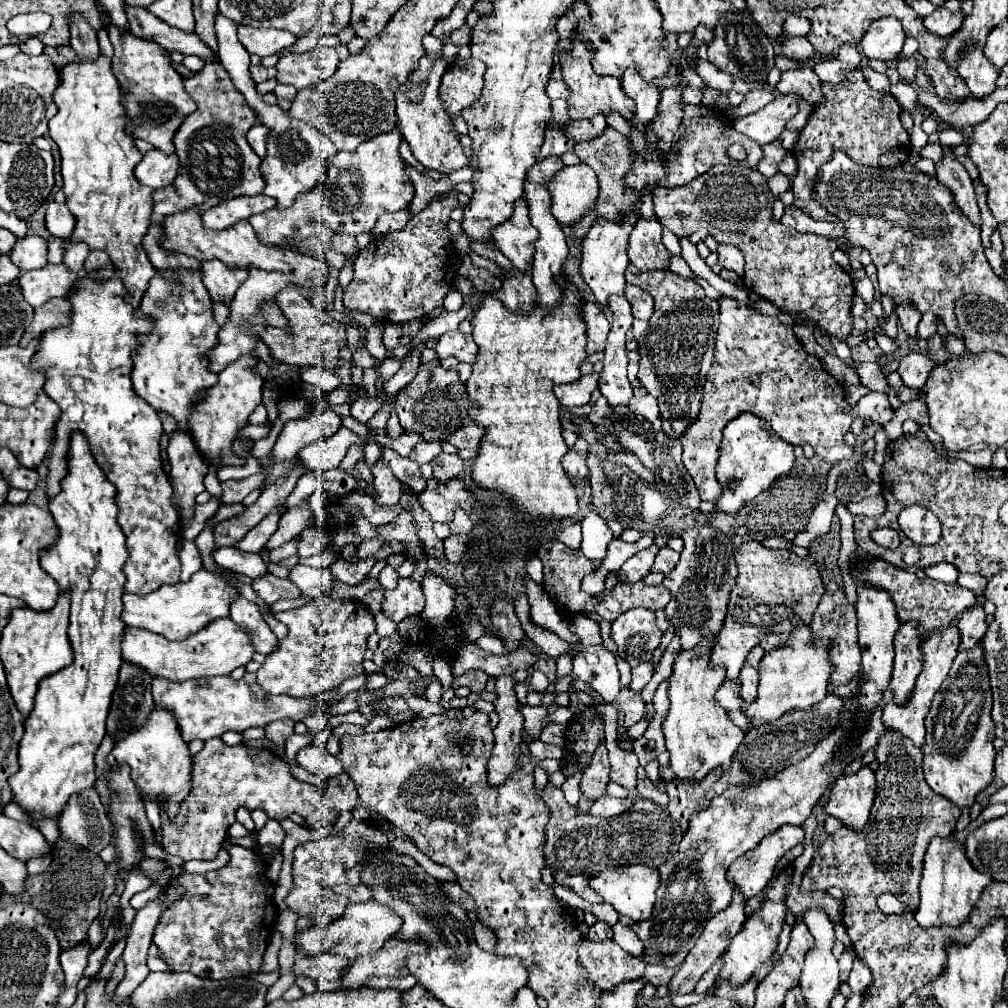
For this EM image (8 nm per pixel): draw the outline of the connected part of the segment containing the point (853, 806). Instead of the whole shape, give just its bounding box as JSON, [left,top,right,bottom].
[824,767,874,831]

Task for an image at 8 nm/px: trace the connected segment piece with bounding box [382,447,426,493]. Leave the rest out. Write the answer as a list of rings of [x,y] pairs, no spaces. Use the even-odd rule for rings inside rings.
[[[382,447],[382,459],[390,465],[398,481],[410,487],[414,493],[422,493],[426,489],[426,481],[420,473],[420,467],[412,459],[404,459],[394,449],[388,449],[388,447]]]

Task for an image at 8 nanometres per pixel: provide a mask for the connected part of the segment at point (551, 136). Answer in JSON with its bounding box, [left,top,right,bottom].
[542,129,576,157]

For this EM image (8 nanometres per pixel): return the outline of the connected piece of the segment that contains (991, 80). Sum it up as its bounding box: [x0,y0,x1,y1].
[958,47,996,99]

